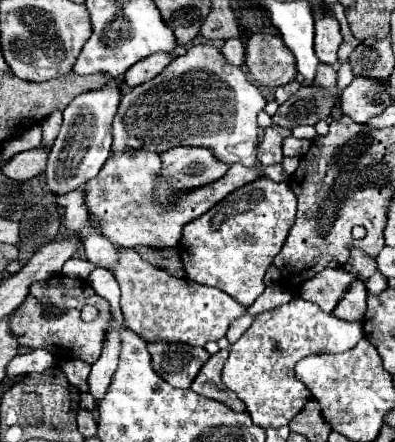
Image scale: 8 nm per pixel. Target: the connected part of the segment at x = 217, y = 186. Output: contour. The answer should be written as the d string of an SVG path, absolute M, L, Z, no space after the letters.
M122 151L122 153L112 153L110 161L100 169L98 177L90 179L86 183L84 191L84 201L88 213L98 221L100 231L106 239L110 239L118 247L136 247L136 245L148 245L156 249L166 249L166 247L176 247L184 225L194 221L196 217L204 215L212 205L222 201L228 193L234 189L254 181L256 177L270 177L274 181L284 181L282 177L282 167L272 165L272 167L244 167L244 165L232 165L224 177L210 185L202 185L202 189L190 189L190 191L180 191L172 199L172 207L164 207L156 197L156 183L158 177L162 175L162 161L160 155L154 151Z

